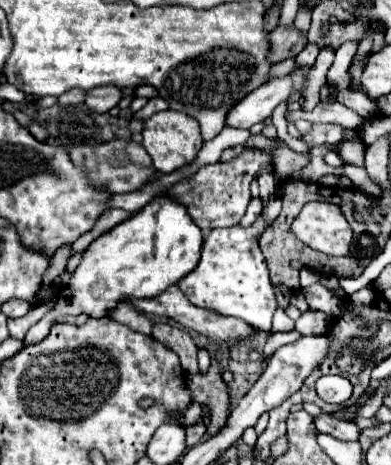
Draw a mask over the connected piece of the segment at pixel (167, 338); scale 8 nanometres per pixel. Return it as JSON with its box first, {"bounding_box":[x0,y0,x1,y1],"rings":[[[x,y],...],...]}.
{"bounding_box":[152,323,198,375],"rings":[[[154,323],[152,327],[152,335],[166,343],[172,351],[178,353],[180,357],[180,365],[188,375],[196,375],[198,373],[198,361],[196,361],[196,343],[192,341],[192,337],[180,329],[180,327],[172,327],[168,323]]]}

